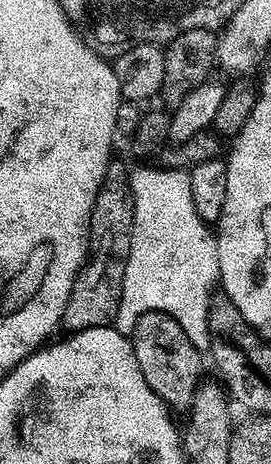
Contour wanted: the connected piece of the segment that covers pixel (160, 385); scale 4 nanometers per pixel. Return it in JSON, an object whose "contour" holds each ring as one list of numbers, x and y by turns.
{"contour":[[151,310,139,316,131,341,135,360,139,360,139,368,147,384,151,384,153,391,174,411,188,411,193,405,193,394,197,391,203,375,202,355,191,344,191,340,187,340,187,332,183,332,183,328,179,328,177,321,169,314]]}

